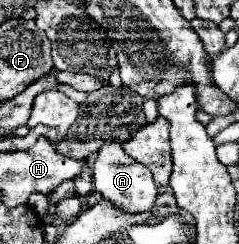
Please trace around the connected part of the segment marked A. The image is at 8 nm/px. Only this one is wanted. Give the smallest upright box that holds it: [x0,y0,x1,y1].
[92,142,158,213]

